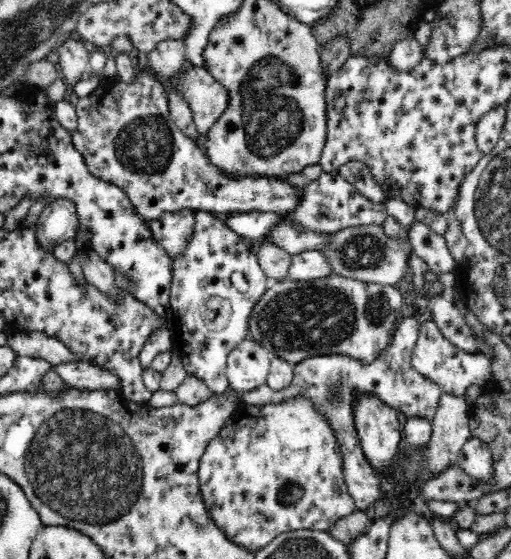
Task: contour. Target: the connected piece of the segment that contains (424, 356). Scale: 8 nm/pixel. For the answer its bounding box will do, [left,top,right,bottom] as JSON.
[411,320,493,396]

